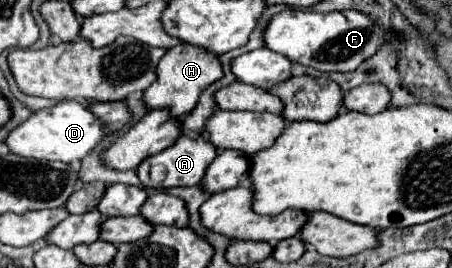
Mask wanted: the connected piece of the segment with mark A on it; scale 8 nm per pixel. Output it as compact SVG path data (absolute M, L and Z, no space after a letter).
M181 136L171 148L149 156L137 166L137 176L147 188L173 188L173 186L195 186L201 184L205 172L213 158L217 156L217 148L209 144L203 136Z

